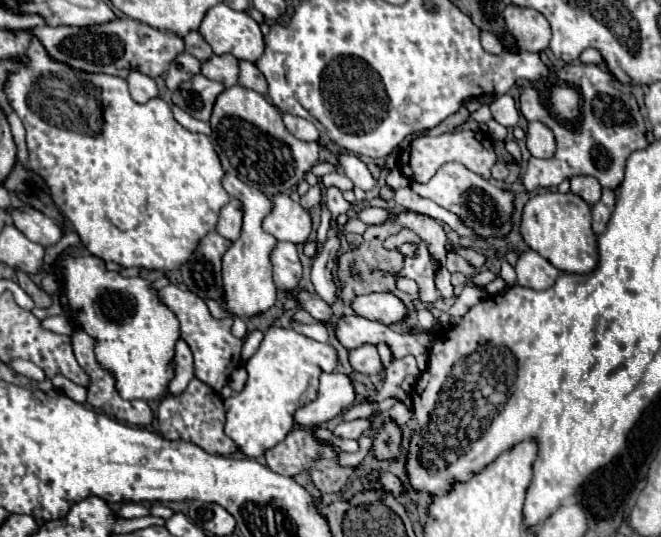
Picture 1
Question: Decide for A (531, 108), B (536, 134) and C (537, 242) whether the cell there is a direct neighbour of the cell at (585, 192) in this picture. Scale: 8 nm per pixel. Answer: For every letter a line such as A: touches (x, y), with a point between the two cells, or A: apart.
A: touches (589, 175)
B: apart
C: touches (581, 198)

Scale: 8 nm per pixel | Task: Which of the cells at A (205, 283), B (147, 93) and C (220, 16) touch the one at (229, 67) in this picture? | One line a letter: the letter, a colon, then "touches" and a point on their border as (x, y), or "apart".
A: apart
B: apart
C: touches (227, 53)

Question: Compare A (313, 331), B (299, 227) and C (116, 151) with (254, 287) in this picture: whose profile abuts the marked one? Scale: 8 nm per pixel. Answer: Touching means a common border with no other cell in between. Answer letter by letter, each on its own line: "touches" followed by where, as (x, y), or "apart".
A: apart
B: touches (264, 219)
C: touches (224, 187)

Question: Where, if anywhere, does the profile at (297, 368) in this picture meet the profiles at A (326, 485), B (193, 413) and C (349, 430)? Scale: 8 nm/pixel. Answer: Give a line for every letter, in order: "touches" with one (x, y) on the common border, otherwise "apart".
A: touches (279, 442)
B: touches (224, 429)
C: apart

